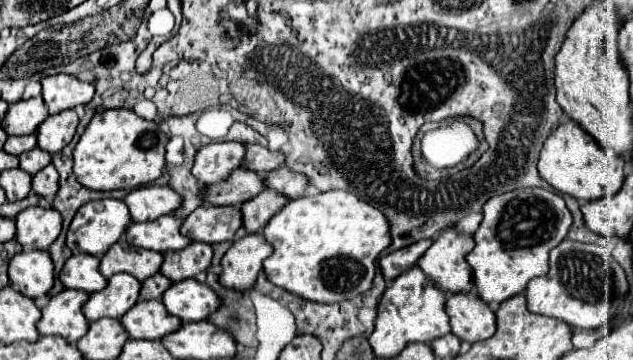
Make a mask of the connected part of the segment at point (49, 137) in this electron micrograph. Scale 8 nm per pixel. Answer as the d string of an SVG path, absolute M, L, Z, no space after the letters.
M66 110L54 116L48 116L40 126L38 126L38 146L50 154L60 152L76 134L78 126L78 116L74 110Z

